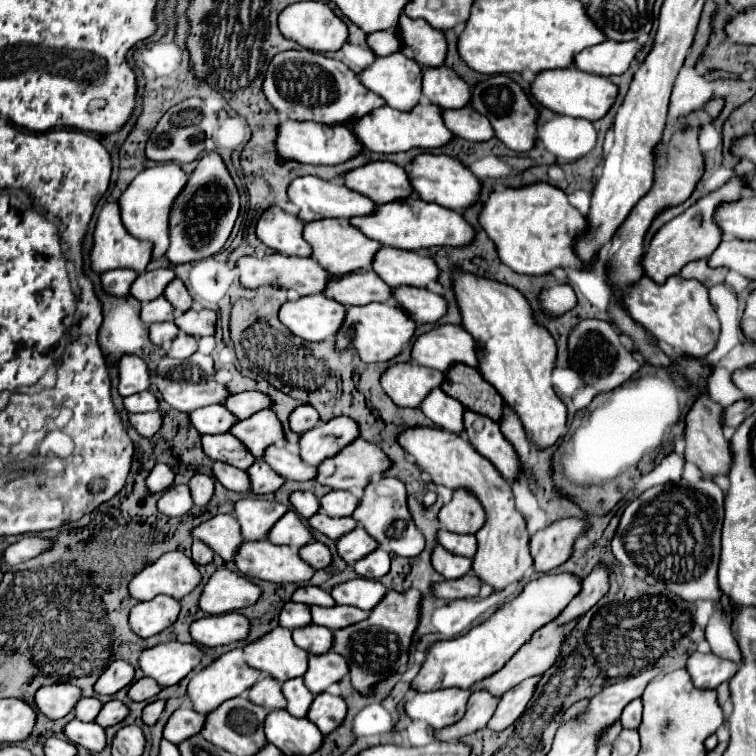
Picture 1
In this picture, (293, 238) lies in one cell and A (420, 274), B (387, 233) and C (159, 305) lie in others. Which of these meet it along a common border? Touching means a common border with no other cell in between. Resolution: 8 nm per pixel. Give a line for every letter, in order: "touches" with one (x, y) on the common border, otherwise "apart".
A: apart
B: apart
C: apart

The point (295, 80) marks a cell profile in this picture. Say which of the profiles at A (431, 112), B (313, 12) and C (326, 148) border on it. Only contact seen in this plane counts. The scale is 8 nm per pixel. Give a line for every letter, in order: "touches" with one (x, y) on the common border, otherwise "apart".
A: touches (365, 114)
B: touches (312, 50)
C: touches (314, 121)

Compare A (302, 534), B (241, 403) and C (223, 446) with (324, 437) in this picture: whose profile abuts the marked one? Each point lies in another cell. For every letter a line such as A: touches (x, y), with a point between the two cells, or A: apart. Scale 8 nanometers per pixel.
A: apart
B: apart
C: apart

